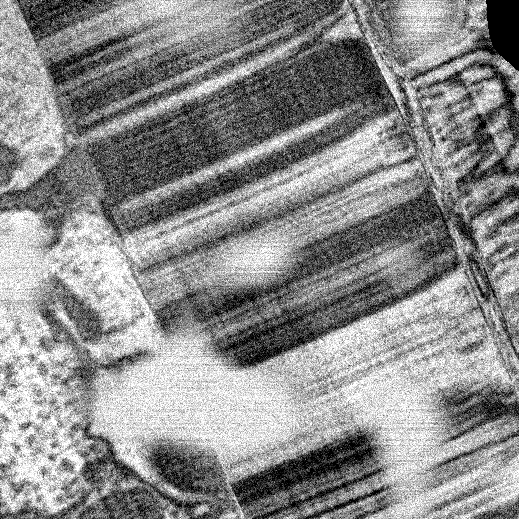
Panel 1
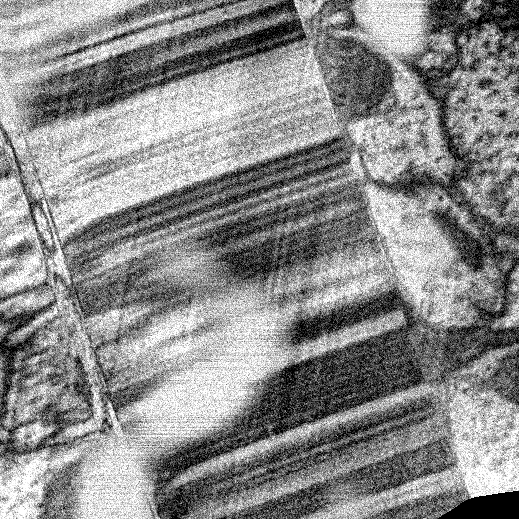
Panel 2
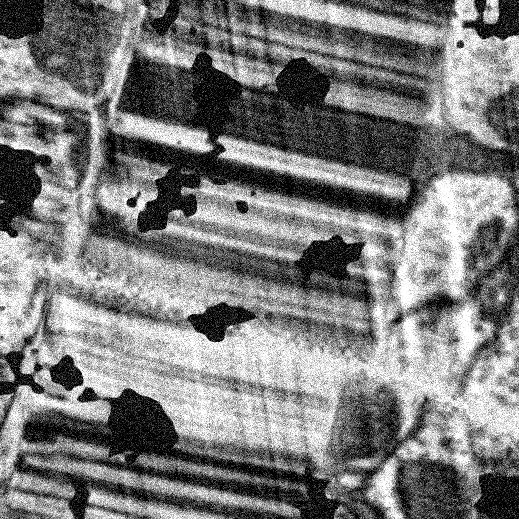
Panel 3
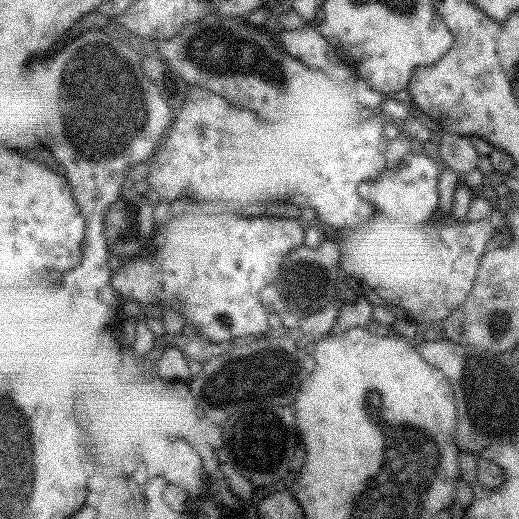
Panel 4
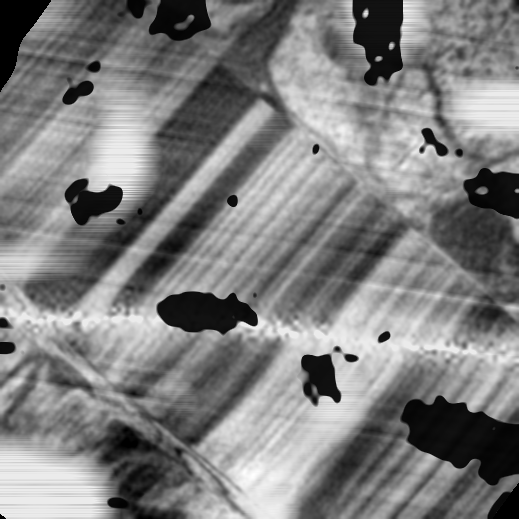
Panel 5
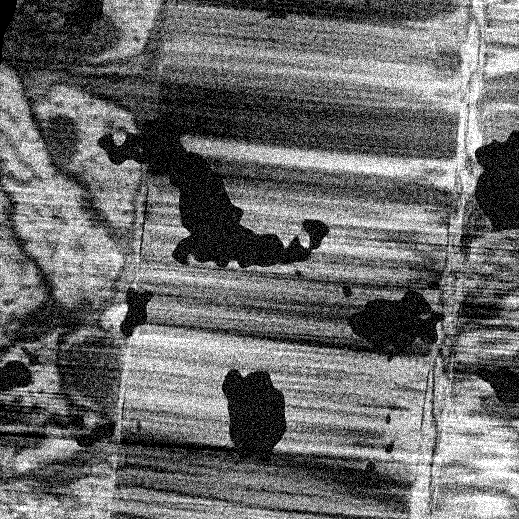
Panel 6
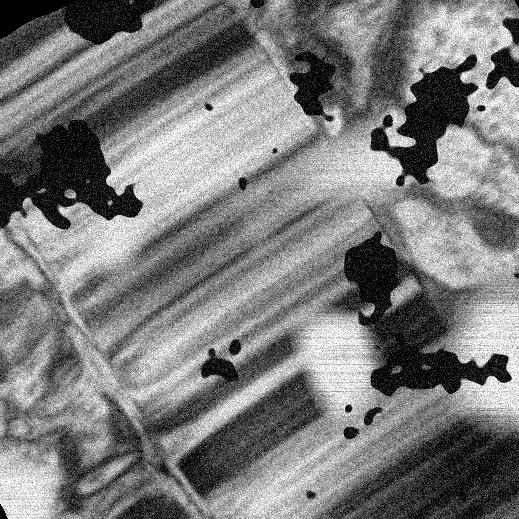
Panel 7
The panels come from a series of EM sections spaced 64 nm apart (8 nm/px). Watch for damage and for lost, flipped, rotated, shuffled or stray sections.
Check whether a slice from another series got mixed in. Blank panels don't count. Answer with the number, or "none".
4

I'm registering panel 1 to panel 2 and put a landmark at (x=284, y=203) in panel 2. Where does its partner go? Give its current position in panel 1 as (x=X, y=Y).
(x=240, y=318)

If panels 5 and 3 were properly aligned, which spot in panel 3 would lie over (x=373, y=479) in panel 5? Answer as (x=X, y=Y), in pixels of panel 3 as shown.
(x=110, y=467)

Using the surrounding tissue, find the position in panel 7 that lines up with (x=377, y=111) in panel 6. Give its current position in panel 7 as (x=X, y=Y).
(x=266, y=449)

